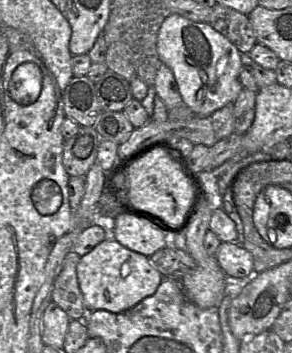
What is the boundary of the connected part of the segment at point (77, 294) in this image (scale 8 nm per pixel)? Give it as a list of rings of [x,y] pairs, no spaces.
[[[74,251],[66,254],[52,290],[52,301],[66,312],[70,319],[83,320],[88,312],[79,288],[76,268],[80,256]]]

